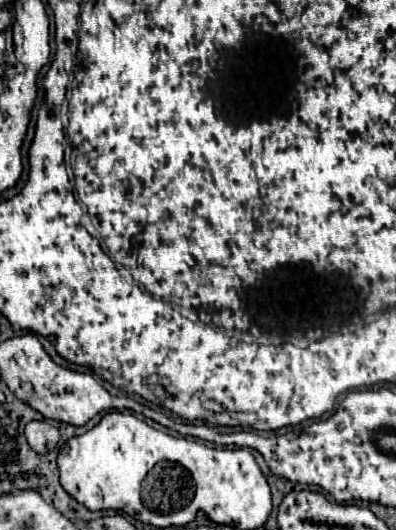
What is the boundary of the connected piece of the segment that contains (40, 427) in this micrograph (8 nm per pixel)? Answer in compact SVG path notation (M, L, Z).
M28 422L26 424L26 440L39 454L45 454L56 447L60 440L58 428L48 422Z

